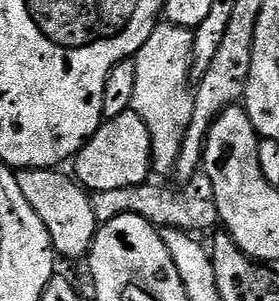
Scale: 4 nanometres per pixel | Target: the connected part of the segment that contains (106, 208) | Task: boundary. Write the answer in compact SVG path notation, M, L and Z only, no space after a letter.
M198 173L186 180L183 187L185 191L172 191L169 187L160 187L156 181L150 181L140 183L138 187L92 192L95 217L98 224L103 224L115 217L138 215L158 229L176 229L190 233L212 232L212 227L219 223L219 204L215 202L215 185L211 185L211 177Z

